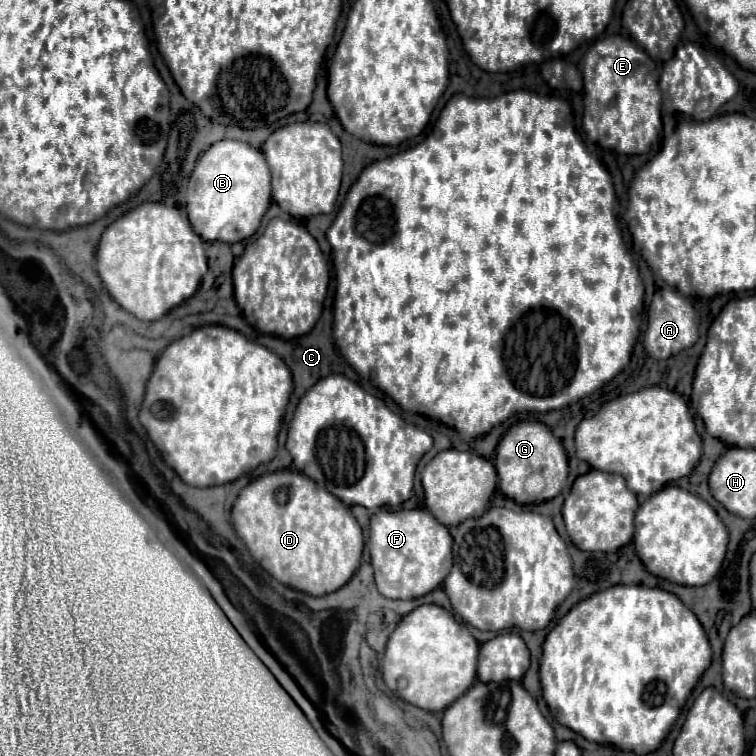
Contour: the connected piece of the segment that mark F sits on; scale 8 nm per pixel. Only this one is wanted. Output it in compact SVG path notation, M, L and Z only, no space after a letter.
M426 508L374 513L368 551L378 591L388 599L424 597L442 585L452 567L452 535Z

